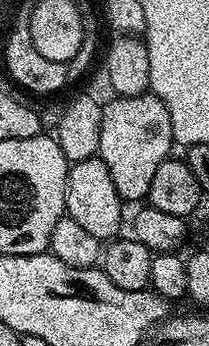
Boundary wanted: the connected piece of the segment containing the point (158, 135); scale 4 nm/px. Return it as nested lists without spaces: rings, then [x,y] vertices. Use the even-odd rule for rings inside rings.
[[[150,91],[141,93],[139,97],[115,96],[113,100],[105,102],[102,111],[96,156],[108,163],[112,183],[116,183],[116,191],[123,202],[145,202],[150,196],[150,184],[152,175],[156,175],[156,167],[168,160],[170,148],[176,145],[172,135],[172,119],[168,115],[168,107],[164,107],[164,103]]]

